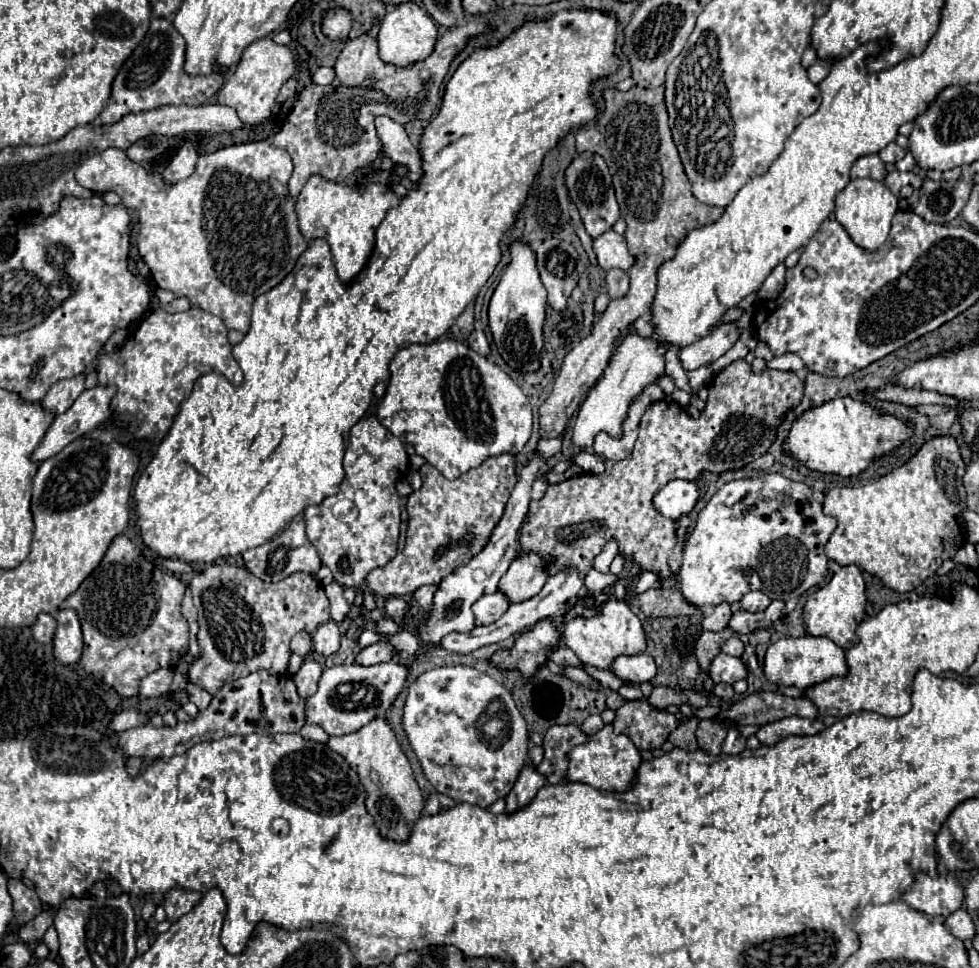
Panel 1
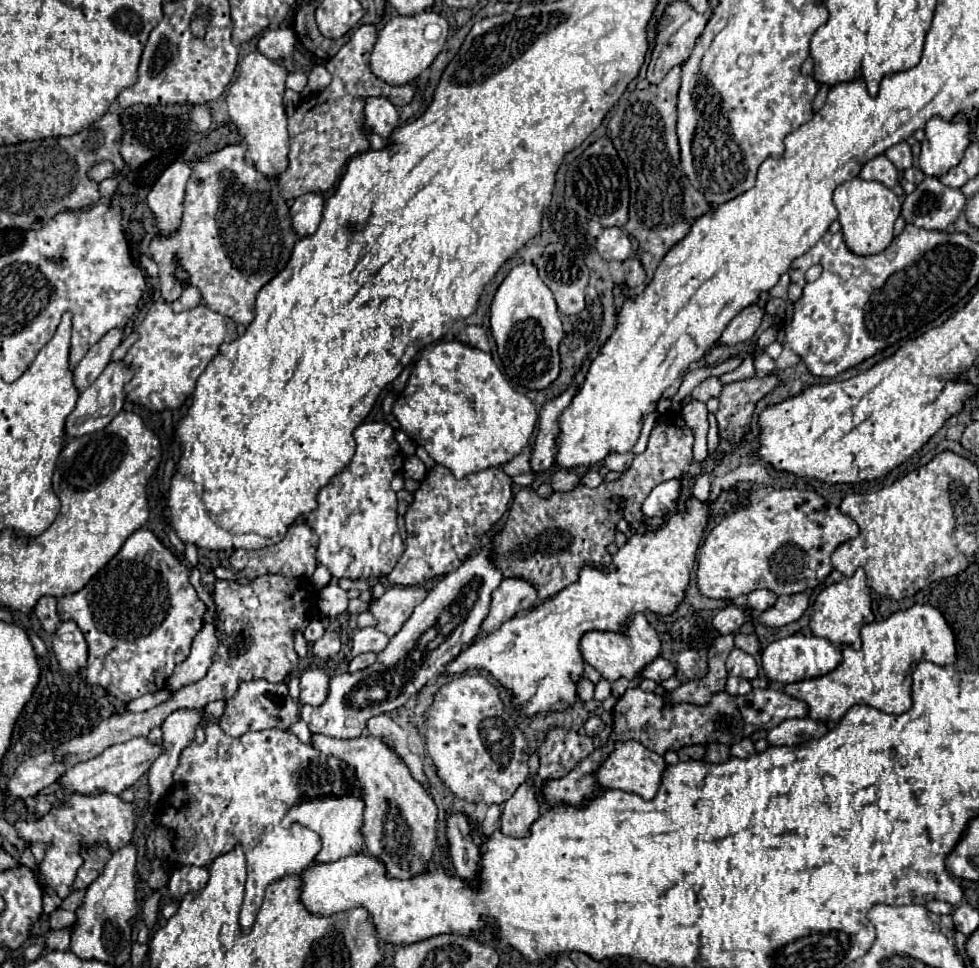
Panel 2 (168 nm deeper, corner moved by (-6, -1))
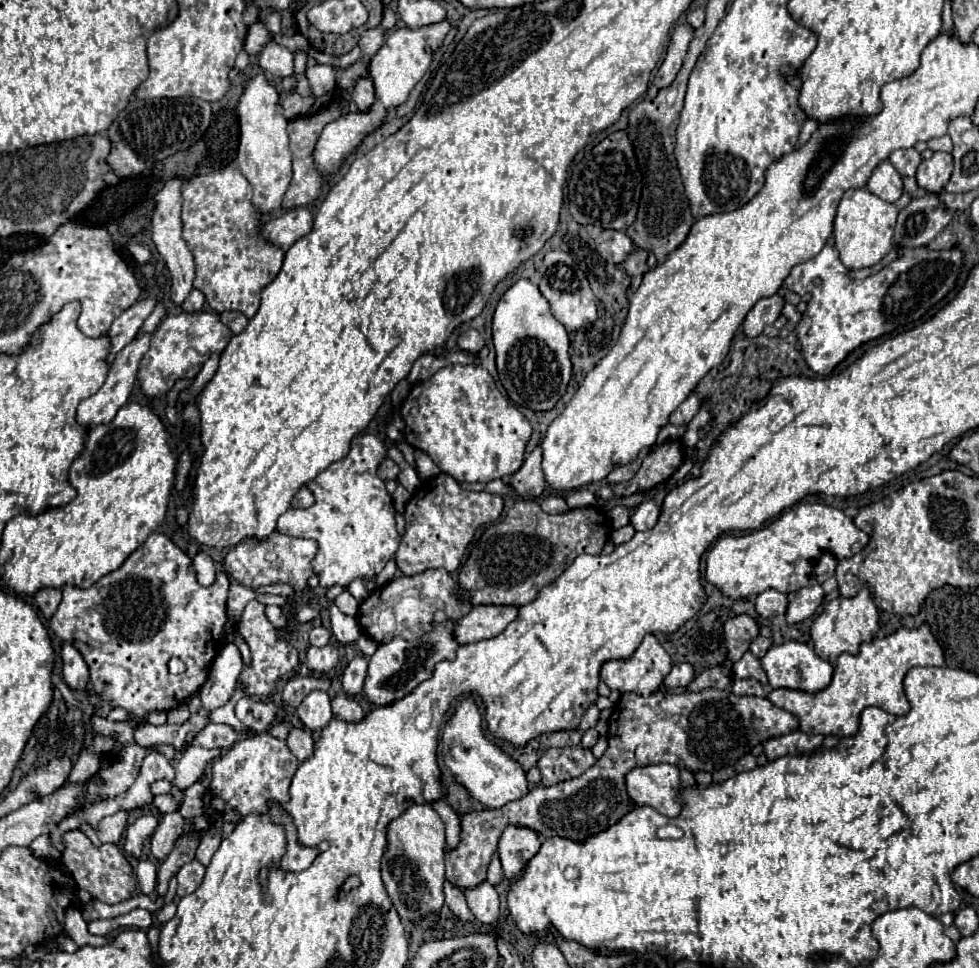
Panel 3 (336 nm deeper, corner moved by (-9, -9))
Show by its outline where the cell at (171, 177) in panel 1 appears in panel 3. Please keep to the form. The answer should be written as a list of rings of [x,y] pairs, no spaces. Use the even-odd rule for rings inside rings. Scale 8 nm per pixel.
[[[172,178],[164,184],[164,188],[156,194],[156,210],[152,216],[152,240],[156,244],[156,250],[160,252],[160,256],[166,260],[166,266],[170,270],[172,276],[172,302],[176,306],[180,306],[186,296],[192,290],[192,282],[194,282],[194,260],[192,254],[182,238],[182,220],[180,220],[180,206],[182,206],[182,196],[180,196],[180,186],[182,180],[180,178]]]

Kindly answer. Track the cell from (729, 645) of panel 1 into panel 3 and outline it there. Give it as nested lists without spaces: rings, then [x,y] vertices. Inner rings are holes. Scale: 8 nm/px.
[[[758,636],[758,638],[754,638],[754,642],[750,644],[750,652],[752,652],[756,658],[762,658],[762,656],[768,652],[770,646],[772,646],[772,638]]]

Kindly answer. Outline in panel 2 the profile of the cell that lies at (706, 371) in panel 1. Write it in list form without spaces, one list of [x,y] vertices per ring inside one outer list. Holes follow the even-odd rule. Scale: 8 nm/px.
[[[691,400],[687,406],[683,406],[683,418],[689,428],[695,432],[695,446],[693,446],[693,458],[697,462],[703,462],[707,458],[707,408],[699,400]]]

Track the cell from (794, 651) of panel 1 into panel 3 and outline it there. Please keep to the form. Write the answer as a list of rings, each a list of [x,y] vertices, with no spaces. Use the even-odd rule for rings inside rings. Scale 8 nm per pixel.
[[[784,642],[780,646],[772,646],[760,662],[768,676],[768,684],[772,688],[790,688],[790,690],[802,690],[810,694],[824,690],[830,684],[834,672],[832,664],[824,662],[810,646],[802,642]]]

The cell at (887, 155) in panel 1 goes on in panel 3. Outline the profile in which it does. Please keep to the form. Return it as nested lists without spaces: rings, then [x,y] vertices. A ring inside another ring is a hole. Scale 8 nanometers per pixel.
[[[914,148],[894,150],[894,152],[890,154],[890,162],[894,164],[894,168],[896,168],[902,176],[914,176],[918,164],[922,162],[922,156],[920,156]]]

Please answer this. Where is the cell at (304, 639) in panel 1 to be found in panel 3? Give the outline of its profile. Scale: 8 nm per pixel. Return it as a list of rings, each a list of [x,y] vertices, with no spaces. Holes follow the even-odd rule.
[[[316,626],[310,632],[310,644],[312,646],[326,646],[330,642],[330,632],[324,626]]]

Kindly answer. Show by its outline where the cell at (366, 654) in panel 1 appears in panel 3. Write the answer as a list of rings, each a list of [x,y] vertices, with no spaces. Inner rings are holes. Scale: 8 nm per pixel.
[[[356,656],[354,660],[348,662],[348,666],[342,672],[342,688],[346,694],[358,696],[362,692],[366,670],[368,670],[368,662],[362,656]]]

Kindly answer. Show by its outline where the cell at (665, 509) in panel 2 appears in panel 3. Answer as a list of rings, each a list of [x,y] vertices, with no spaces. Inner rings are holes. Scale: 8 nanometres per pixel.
[[[644,500],[638,504],[638,508],[634,508],[632,516],[630,516],[630,524],[634,526],[634,530],[650,530],[654,526],[654,522],[658,520],[658,506],[654,500]]]

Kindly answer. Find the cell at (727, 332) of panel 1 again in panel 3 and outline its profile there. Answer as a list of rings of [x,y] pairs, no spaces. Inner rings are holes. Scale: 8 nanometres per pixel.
[[[774,294],[770,298],[762,298],[754,304],[754,308],[748,312],[746,320],[744,320],[744,330],[746,334],[750,334],[750,338],[758,336],[764,326],[774,324],[774,320],[780,316],[784,306],[784,298],[780,294]]]

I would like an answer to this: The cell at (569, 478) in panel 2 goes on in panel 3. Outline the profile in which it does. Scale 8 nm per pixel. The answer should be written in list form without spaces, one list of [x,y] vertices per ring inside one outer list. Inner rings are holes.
[[[580,488],[580,490],[576,490],[576,492],[568,492],[566,502],[568,502],[568,506],[574,510],[574,508],[590,508],[590,506],[596,506],[598,500],[596,500],[596,496],[594,496],[590,490]]]

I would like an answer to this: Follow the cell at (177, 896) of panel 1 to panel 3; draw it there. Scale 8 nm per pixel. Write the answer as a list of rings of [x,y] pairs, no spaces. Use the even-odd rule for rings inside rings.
[[[192,860],[192,862],[184,864],[178,870],[178,874],[176,874],[176,880],[178,880],[178,896],[186,896],[186,894],[194,892],[200,886],[200,882],[202,882],[204,872],[206,872],[206,868],[198,860]]]

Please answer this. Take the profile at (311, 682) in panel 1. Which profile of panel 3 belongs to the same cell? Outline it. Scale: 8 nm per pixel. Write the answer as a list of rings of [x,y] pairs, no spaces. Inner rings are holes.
[[[314,690],[310,692],[302,704],[298,706],[298,718],[300,722],[312,730],[312,732],[318,732],[326,726],[326,722],[330,722],[330,718],[334,716],[332,714],[332,706],[330,706],[330,698],[326,692],[320,692],[320,690]]]

